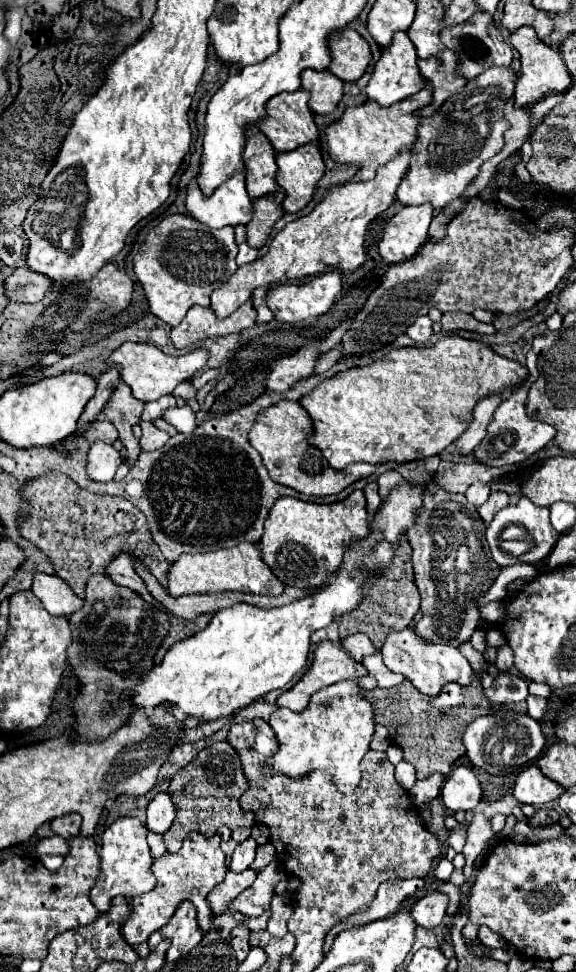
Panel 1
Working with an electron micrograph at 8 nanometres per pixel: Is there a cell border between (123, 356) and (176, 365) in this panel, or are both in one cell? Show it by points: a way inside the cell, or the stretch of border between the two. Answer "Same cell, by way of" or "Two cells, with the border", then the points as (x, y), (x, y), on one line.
Same cell, by way of (152, 370)

